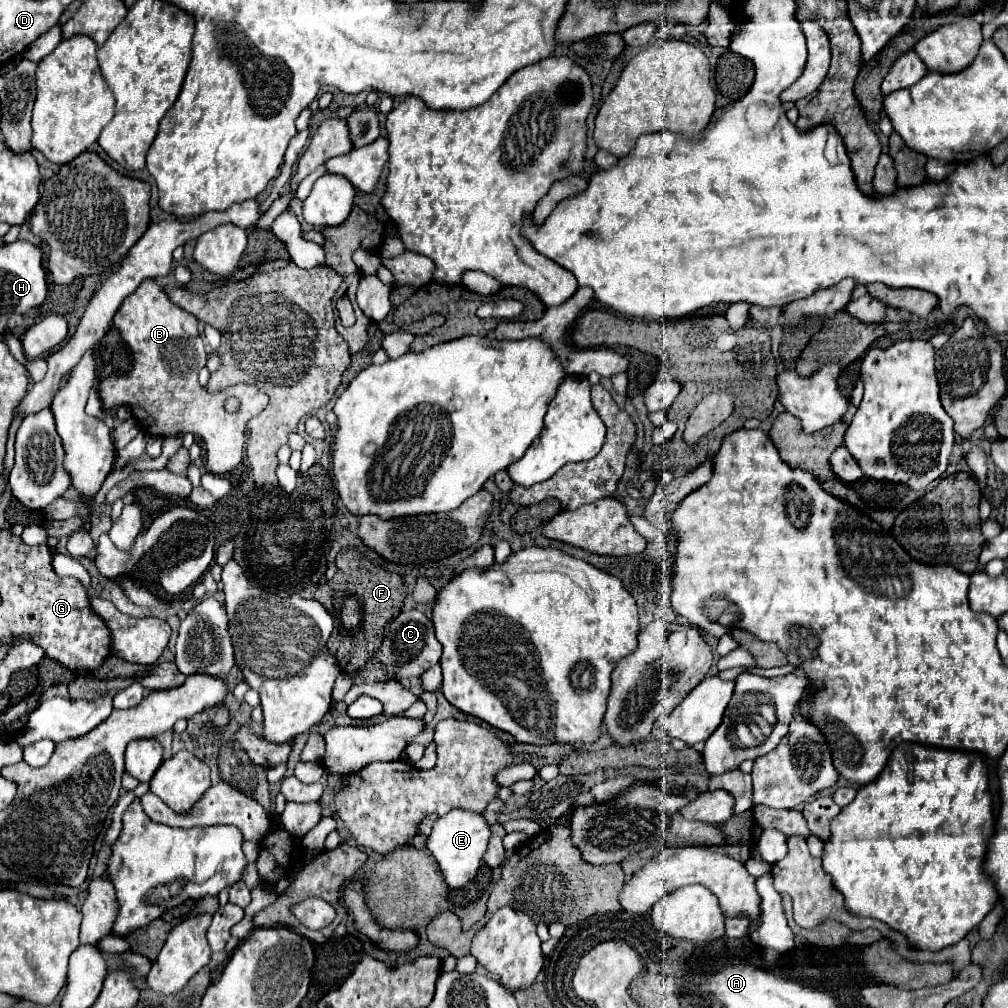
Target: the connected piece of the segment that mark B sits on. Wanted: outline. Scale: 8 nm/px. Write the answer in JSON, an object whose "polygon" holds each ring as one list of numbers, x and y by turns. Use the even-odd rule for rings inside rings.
{"polygon":[[144,281,132,295,124,299,114,315,116,329,134,353,134,367,126,377,108,377,98,385,98,393,106,409,128,403,132,405,134,417,144,425,144,413,148,413,154,423,148,427,152,435,170,437,192,433,206,441,206,467,214,475,224,475,236,469,244,455,246,443,246,421,250,411,244,407,240,413,228,413,222,401,230,397,242,399,246,393,264,395,260,389,226,389,224,393,210,395,198,383,198,371,204,367,206,347,200,339,198,321,194,315,176,307,164,289,156,281],[190,359,190,361,188,361]]}

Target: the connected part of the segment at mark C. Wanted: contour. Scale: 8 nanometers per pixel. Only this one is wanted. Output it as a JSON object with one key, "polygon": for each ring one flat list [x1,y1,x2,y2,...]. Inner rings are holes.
{"polygon":[[418,609,402,611,388,625,388,631,382,639,382,647,376,651,376,655,372,655,372,659,368,659,368,667,364,667,364,671,360,671,360,675,352,675,352,683,364,685,364,683,388,683,388,681,418,679,424,671,428,671,432,665,436,665,440,661,440,655,442,655,442,645,434,635,432,621],[402,655,410,655,410,659,404,663],[388,675,392,675,392,679,388,679]]}

